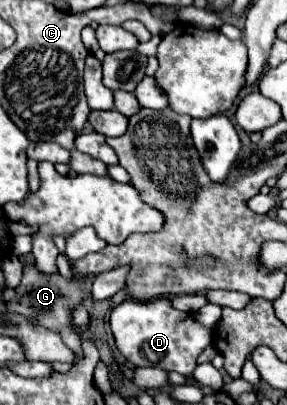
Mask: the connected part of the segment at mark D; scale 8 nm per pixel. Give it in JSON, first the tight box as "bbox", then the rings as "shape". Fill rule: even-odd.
{"bbox":[110,298,212,376],"shape":[[[168,298],[134,302],[124,300],[110,314],[110,328],[118,352],[134,366],[158,366],[166,372],[174,370],[192,376],[198,354],[212,342],[212,332],[196,322],[194,314],[174,310]],[[202,342],[202,346],[198,344]]]}

